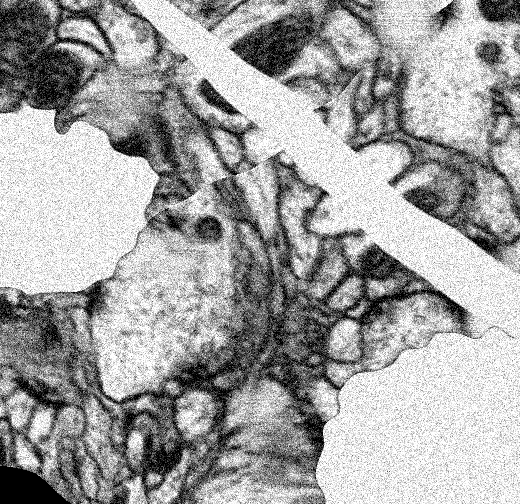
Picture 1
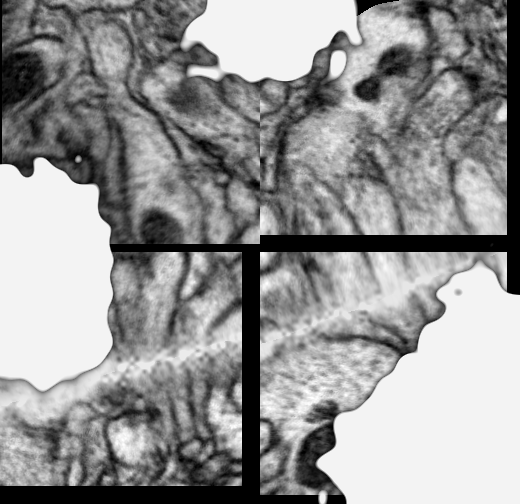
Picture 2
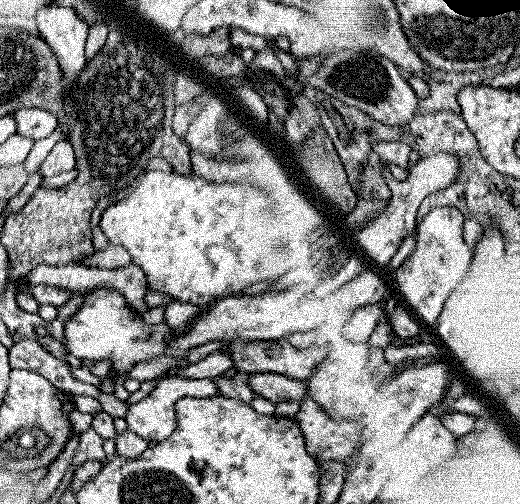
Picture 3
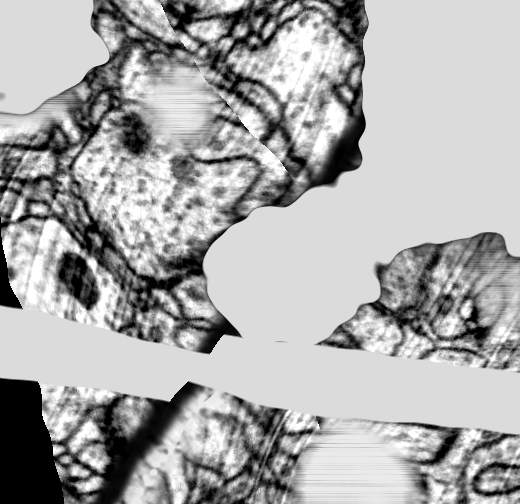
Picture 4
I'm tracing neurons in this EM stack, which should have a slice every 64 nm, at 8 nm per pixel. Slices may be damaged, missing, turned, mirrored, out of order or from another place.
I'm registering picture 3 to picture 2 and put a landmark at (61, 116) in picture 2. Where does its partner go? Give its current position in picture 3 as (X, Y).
(373, 155)

